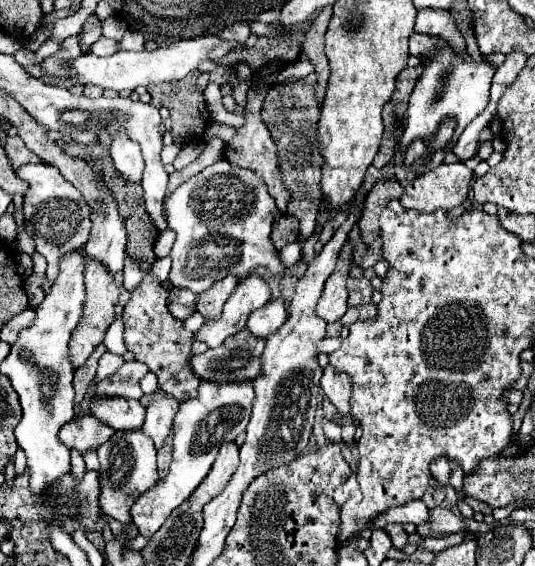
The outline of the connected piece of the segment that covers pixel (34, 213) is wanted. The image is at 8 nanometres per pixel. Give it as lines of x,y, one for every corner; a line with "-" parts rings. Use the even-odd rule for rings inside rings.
27,163
17,169
17,177
29,183
29,189
23,199
23,213
25,213
25,229
33,237
37,245
37,253
47,259
47,279
55,279
59,275
59,259
75,249
81,249
91,231
89,219
89,205
83,199
81,191
75,189
59,169
47,163

